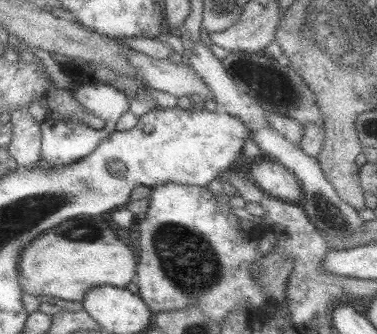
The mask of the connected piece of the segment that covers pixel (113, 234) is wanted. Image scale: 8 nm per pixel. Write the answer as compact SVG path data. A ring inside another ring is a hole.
M80 216L70 221L42 232L32 240L27 248L21 251L21 277L26 279L23 288L25 293L38 296L40 298L52 296L72 302L82 302L86 292L99 285L115 285L116 287L126 288L130 281L136 281L138 271L138 261L134 251L128 247L127 240L108 216Z

